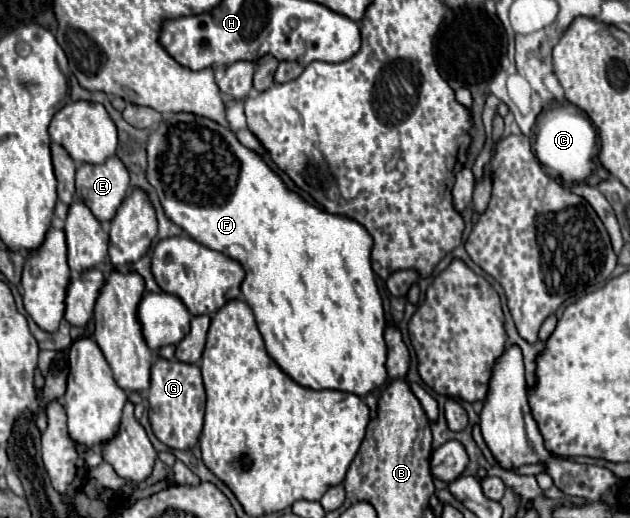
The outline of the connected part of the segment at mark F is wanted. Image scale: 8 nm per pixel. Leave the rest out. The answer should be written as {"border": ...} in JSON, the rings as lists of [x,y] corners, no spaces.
{"border":[[[167,114],[163,118],[163,122],[149,132],[147,136],[147,170],[145,176],[149,180],[149,184],[157,190],[159,202],[165,210],[165,216],[175,222],[181,230],[185,230],[193,240],[197,240],[199,244],[211,248],[211,250],[219,250],[225,256],[237,260],[243,270],[245,270],[245,278],[241,282],[241,296],[243,300],[249,304],[249,308],[255,314],[257,326],[263,334],[265,346],[269,356],[281,366],[281,370],[293,378],[297,384],[305,386],[305,388],[329,388],[329,390],[343,390],[343,392],[351,392],[351,394],[359,394],[365,396],[371,390],[375,390],[377,386],[381,386],[387,378],[387,370],[383,366],[383,358],[387,358],[387,346],[383,340],[383,332],[385,332],[385,314],[383,314],[383,304],[381,304],[381,296],[375,284],[375,274],[371,270],[371,248],[373,248],[373,238],[369,236],[369,232],[353,218],[341,216],[341,214],[329,214],[313,204],[309,204],[307,200],[303,200],[297,192],[289,190],[285,180],[255,152],[247,150],[235,136],[235,132],[231,132],[229,128],[203,118],[203,116],[195,116],[195,114]]]}

